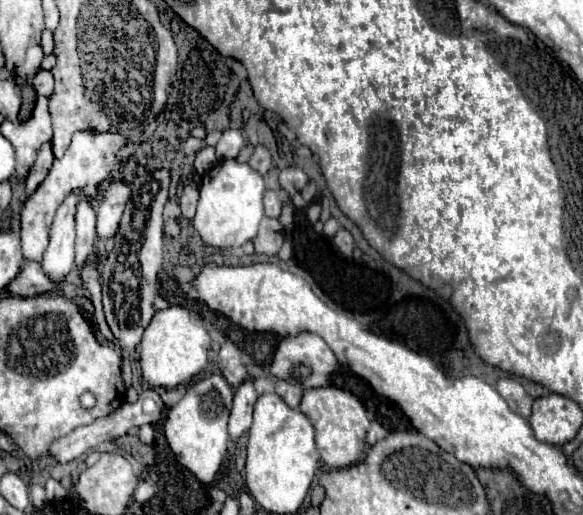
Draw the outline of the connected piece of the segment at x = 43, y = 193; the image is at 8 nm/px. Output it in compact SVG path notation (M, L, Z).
M80 130L72 136L72 144L66 150L64 158L54 160L54 166L50 168L46 180L38 186L34 196L26 198L22 206L22 254L26 260L40 262L50 240L50 226L54 220L56 210L66 200L68 194L80 192L88 200L96 198L100 186L112 178L112 174L120 172L128 166L132 156L122 156L130 144L120 132L98 132L98 130Z

